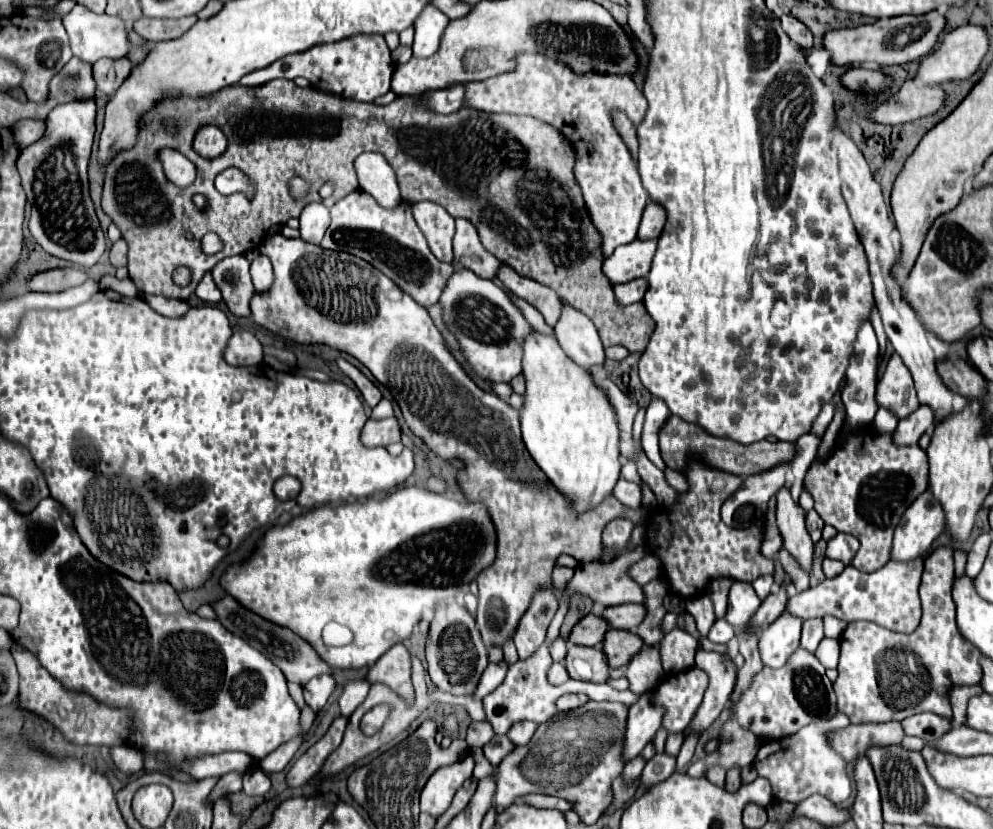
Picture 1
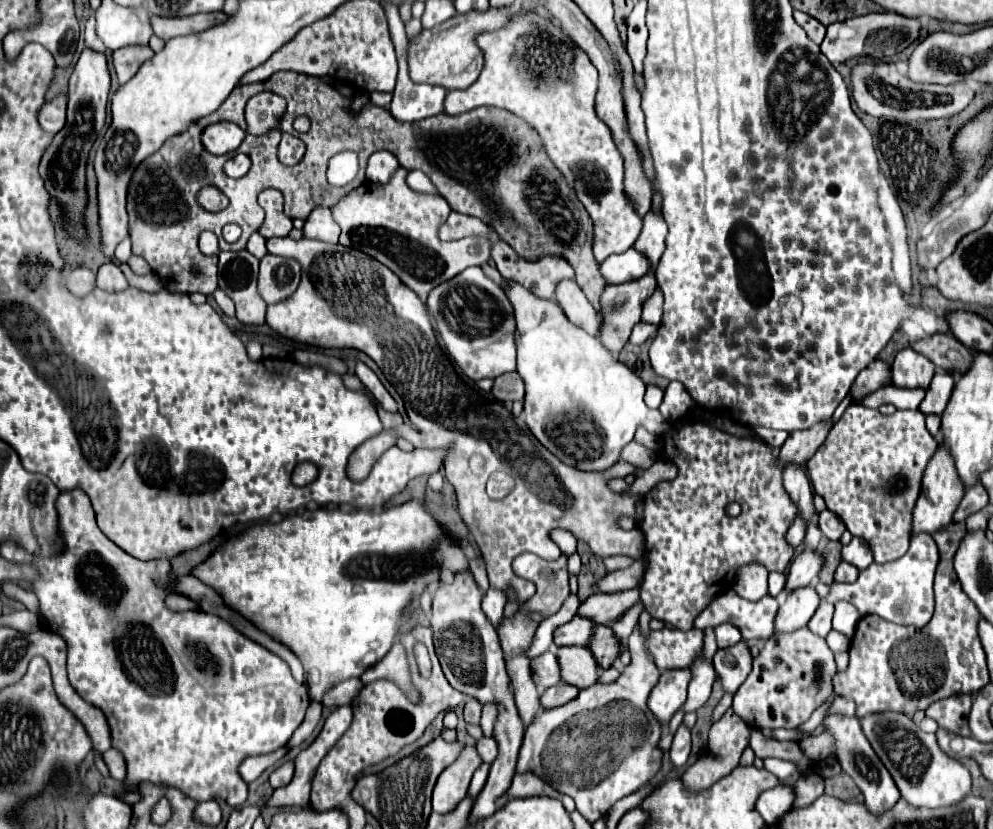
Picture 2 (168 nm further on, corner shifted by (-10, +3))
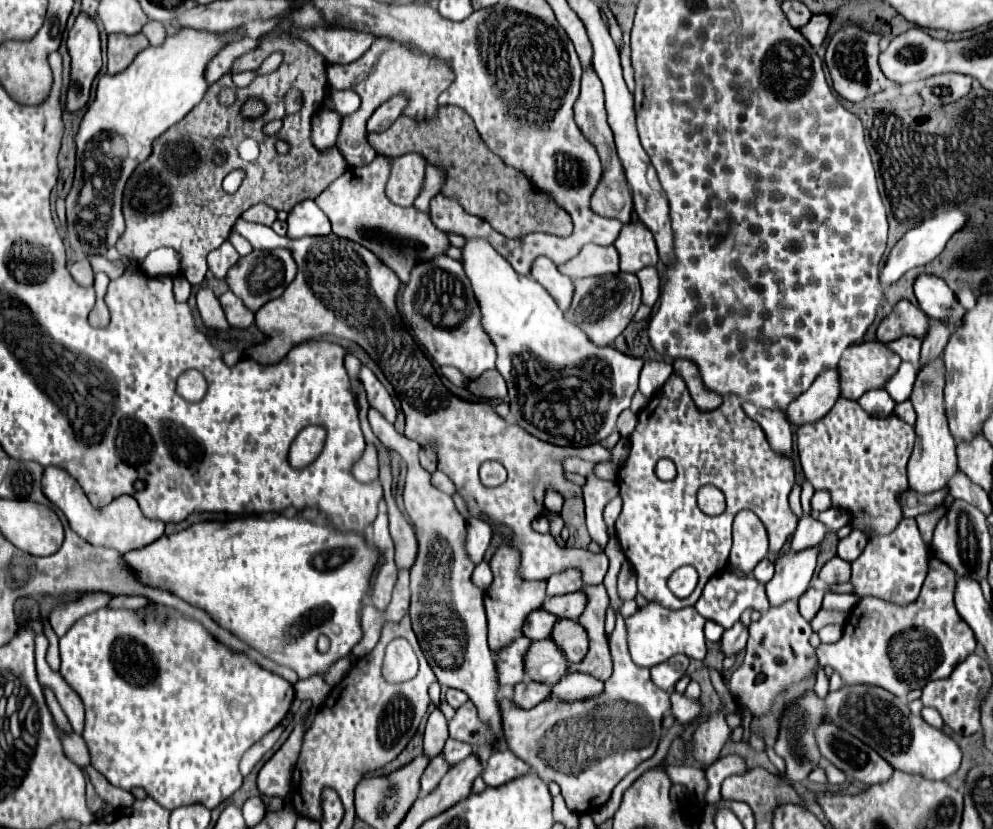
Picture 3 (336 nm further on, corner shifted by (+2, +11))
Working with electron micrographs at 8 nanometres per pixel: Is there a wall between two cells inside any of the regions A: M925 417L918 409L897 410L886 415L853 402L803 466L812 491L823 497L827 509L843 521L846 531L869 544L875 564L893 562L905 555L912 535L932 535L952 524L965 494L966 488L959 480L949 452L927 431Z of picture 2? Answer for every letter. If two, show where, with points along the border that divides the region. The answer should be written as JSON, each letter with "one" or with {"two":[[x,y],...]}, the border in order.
{"A":{"two":[[940,442],[935,453],[924,468],[921,487],[911,512],[910,532],[912,534]]}}

